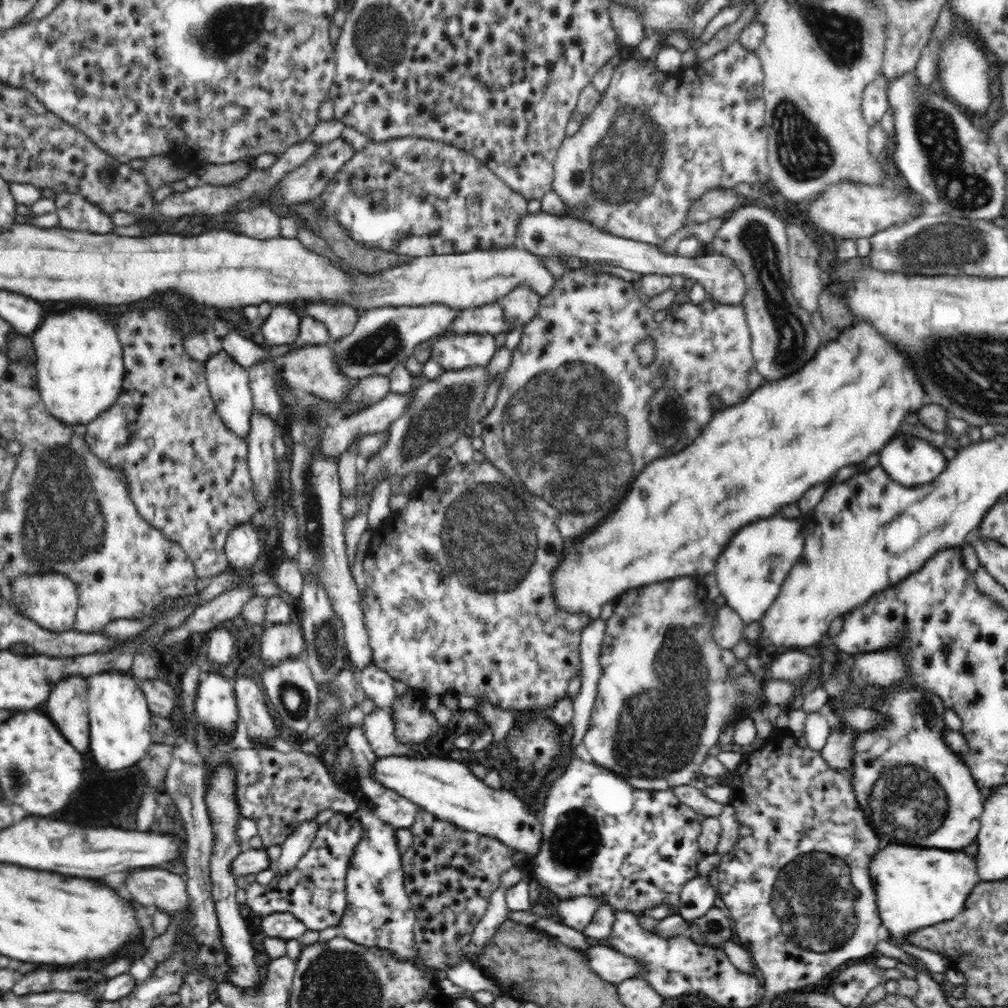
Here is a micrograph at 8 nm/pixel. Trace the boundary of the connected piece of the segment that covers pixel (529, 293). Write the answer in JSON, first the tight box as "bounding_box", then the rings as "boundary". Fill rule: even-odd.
{"bounding_box":[498,285,540,330],"boundary":[[[518,285],[512,292],[498,302],[503,307],[504,317],[511,330],[523,328],[534,316],[537,316],[540,295],[526,285]]]}

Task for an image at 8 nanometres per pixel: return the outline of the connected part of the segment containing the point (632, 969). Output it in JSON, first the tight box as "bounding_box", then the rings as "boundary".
{"bounding_box":[586,945,640,986],"boundary":[[[591,945],[586,950],[586,955],[592,971],[602,980],[616,986],[626,979],[636,977],[638,970],[640,970],[636,959],[630,959],[620,951],[605,945]]]}

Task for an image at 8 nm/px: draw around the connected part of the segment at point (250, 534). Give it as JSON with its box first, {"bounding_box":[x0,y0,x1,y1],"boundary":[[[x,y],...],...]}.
{"bounding_box":[226,523,263,570],"boundary":[[[250,523],[239,525],[226,540],[226,557],[230,570],[253,570],[263,546]]]}

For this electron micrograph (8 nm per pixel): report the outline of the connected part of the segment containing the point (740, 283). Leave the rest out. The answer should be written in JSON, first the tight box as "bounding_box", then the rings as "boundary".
{"bounding_box":[517,211,747,305],"boundary":[[[545,211],[536,213],[527,212],[523,216],[522,222],[518,226],[517,244],[528,252],[542,257],[563,256],[576,257],[582,264],[602,264],[620,266],[632,272],[639,272],[642,275],[656,274],[664,276],[682,276],[686,284],[701,284],[708,299],[712,299],[720,304],[741,305],[746,298],[747,284],[744,280],[742,271],[734,265],[734,261],[724,255],[702,255],[702,256],[682,256],[677,254],[672,248],[662,249],[653,247],[652,244],[641,243],[639,240],[630,240],[622,236],[614,236],[611,232],[602,232],[599,228],[589,226],[589,223],[581,220],[569,219],[567,216],[559,216]]]}

